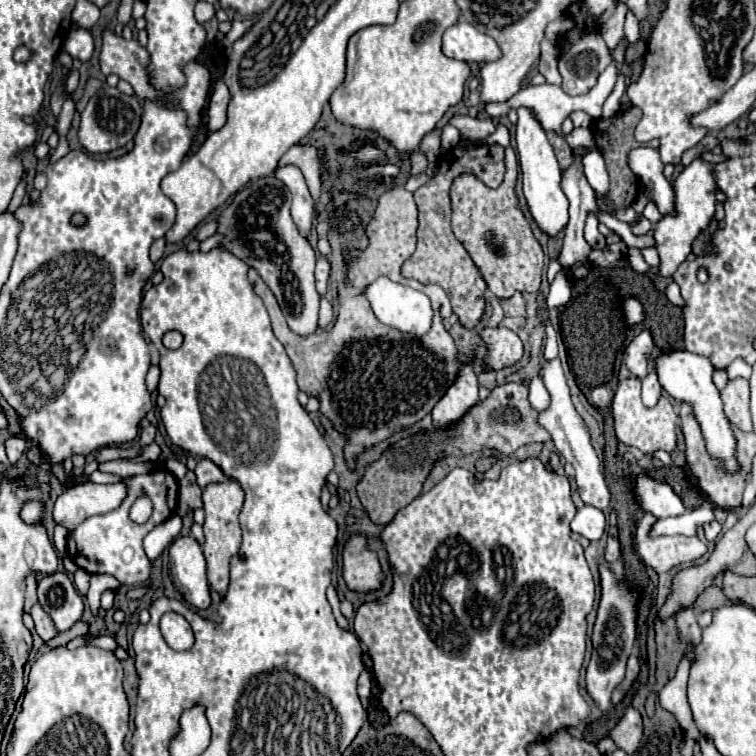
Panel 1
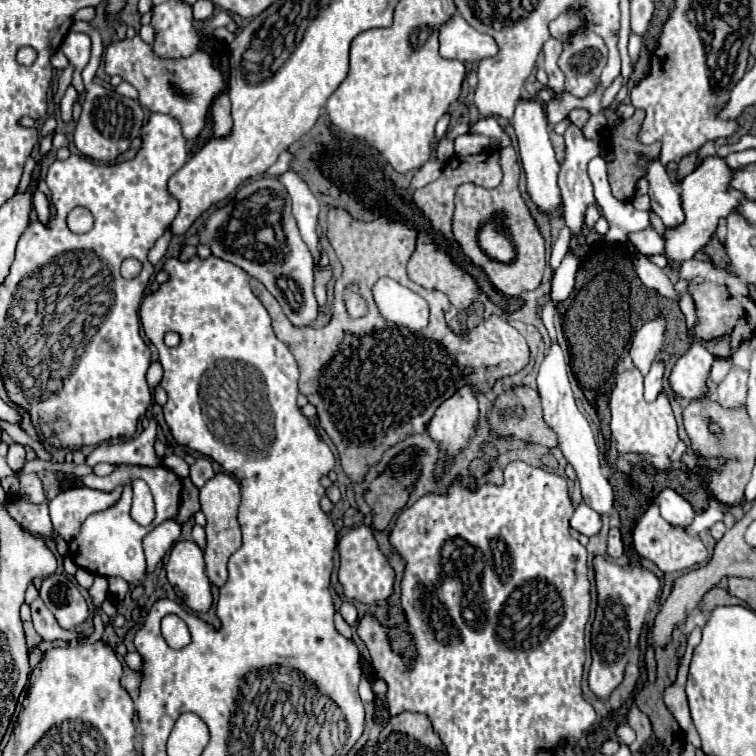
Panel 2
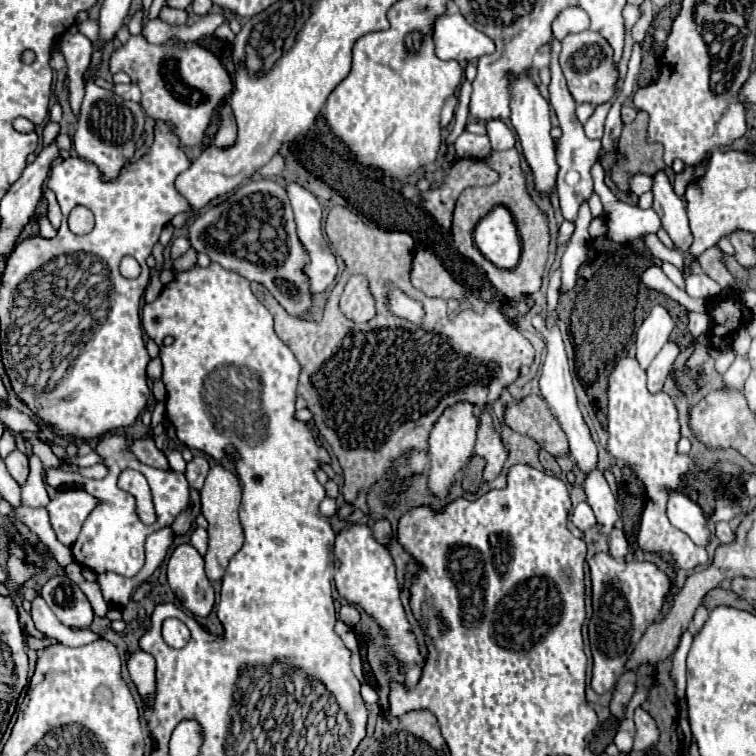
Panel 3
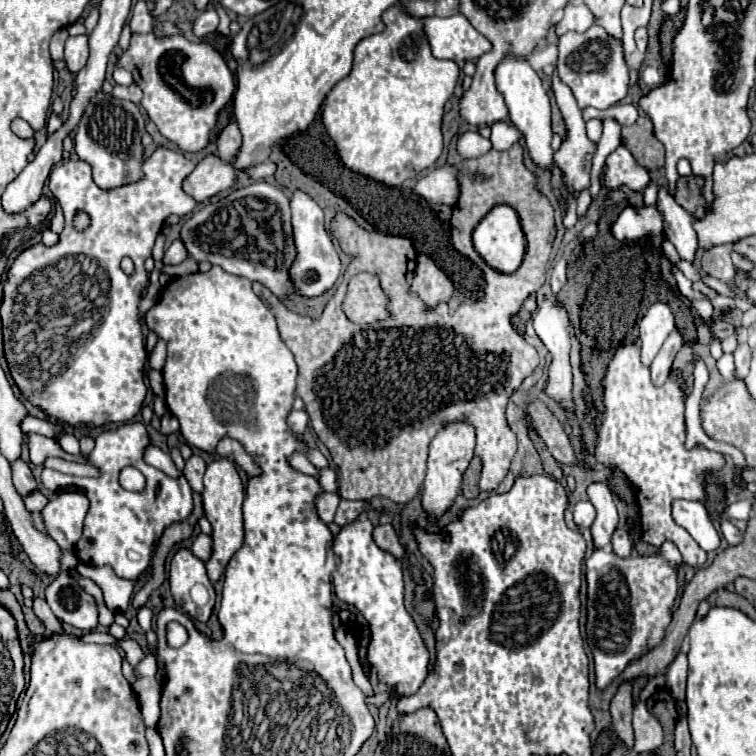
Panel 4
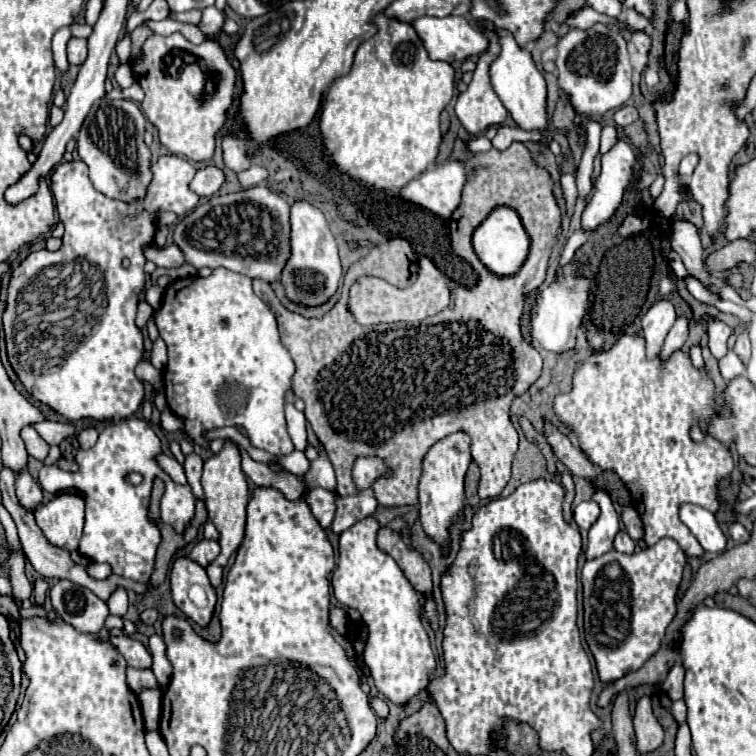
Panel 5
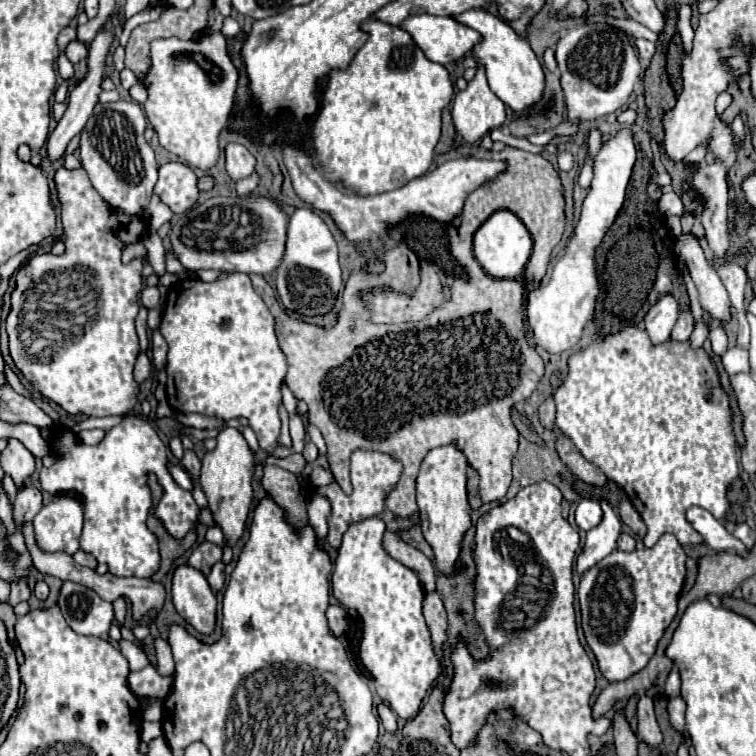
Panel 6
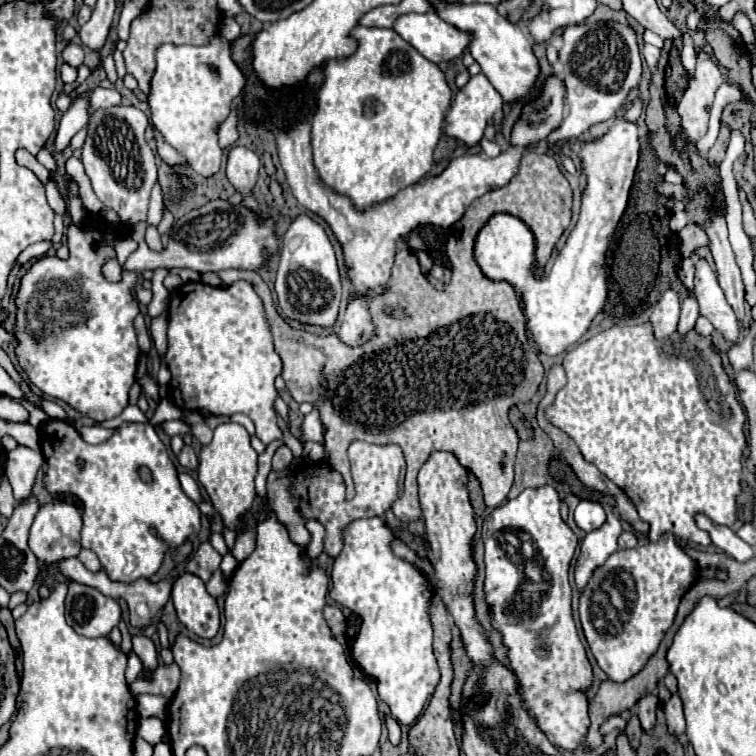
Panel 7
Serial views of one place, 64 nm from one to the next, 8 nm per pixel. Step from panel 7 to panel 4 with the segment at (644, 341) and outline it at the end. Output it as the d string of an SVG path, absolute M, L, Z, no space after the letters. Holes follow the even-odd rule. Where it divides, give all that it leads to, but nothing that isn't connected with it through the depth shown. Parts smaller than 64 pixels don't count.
M620 346L608 364L604 376L604 404L602 426L598 434L596 460L620 468L638 490L642 540L660 548L664 542L674 542L682 554L686 566L702 566L706 552L696 546L692 536L674 524L670 504L676 498L698 500L706 498L704 470L718 470L724 466L724 458L718 452L706 448L684 450L684 400L680 380L668 380L664 386L654 388L650 382L650 370L640 362L638 346Z

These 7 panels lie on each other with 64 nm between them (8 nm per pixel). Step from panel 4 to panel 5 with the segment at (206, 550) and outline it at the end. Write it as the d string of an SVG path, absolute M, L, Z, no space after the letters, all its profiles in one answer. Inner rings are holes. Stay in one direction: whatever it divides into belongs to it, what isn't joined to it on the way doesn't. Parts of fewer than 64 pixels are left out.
M200 540L194 548L192 548L192 552L190 552L190 558L192 560L196 560L198 564L202 564L204 568L216 558L220 554L220 546L218 546L218 542L216 540Z

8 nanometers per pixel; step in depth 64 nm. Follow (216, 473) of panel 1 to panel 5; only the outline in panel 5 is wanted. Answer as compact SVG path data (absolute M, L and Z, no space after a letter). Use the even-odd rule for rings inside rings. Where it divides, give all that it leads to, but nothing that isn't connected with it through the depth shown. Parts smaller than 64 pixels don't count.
M190 454L186 456L186 462L184 462L184 472L186 472L186 478L188 478L188 484L194 492L196 498L202 498L202 486L200 486L200 476L202 476L202 458L198 454Z

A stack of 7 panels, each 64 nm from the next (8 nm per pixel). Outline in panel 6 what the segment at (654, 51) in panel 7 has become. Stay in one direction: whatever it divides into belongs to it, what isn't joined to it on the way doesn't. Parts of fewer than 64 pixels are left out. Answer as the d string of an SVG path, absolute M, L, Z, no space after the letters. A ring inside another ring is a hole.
M636 38L634 40L634 46L637 48L639 62L643 71L645 71L651 62L652 54L654 54L654 44L648 42L648 40L642 40L642 38Z

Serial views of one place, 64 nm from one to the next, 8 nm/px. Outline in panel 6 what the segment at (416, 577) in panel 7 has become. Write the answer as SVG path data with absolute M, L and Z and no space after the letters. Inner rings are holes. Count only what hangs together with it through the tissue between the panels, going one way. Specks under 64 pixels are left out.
M366 518L350 524L338 550L338 562L332 574L334 598L362 616L364 636L360 642L360 660L372 674L378 696L404 720L420 710L420 702L438 678L440 662L430 646L430 632L422 616L424 592L416 574L390 558L382 548L386 526L380 518Z

